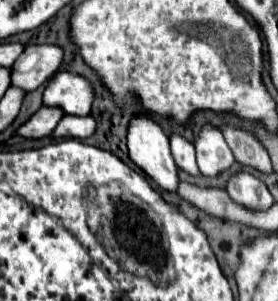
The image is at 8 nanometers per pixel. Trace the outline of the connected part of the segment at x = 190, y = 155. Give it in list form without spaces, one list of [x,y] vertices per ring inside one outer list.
[[[172,132],[170,134],[170,146],[172,146],[172,156],[176,160],[176,164],[186,170],[188,174],[196,176],[200,170],[196,166],[196,156],[194,156],[194,146],[190,140],[186,140],[182,134]]]

